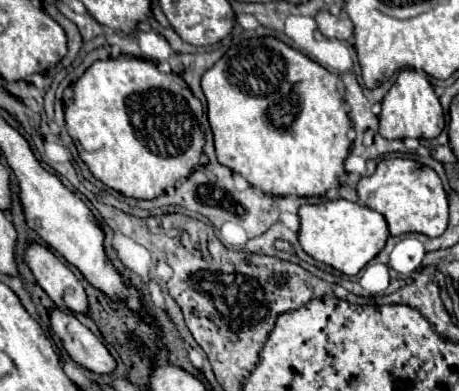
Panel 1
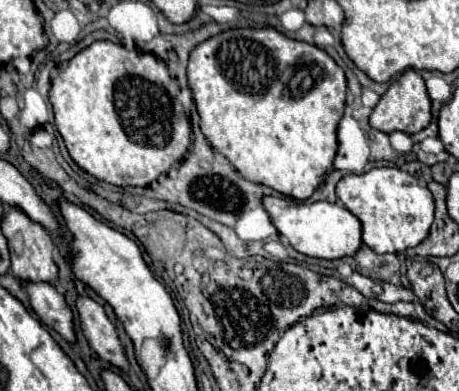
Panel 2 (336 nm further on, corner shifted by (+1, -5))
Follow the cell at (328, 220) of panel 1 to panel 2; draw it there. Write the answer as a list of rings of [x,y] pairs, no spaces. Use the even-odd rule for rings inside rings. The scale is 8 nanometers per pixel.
[[[264,197],[264,207],[282,237],[302,255],[318,259],[344,259],[352,257],[362,245],[362,225],[356,215],[344,209],[342,203],[328,201],[296,201],[290,197]]]

